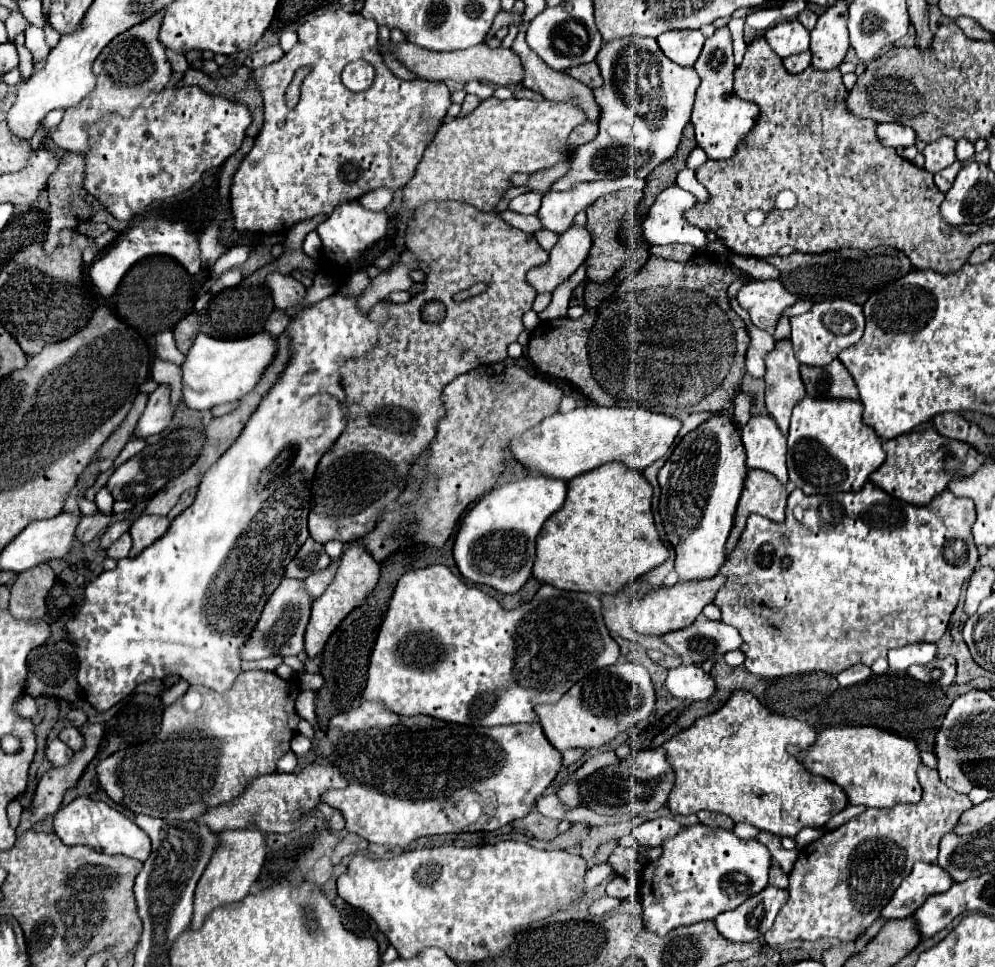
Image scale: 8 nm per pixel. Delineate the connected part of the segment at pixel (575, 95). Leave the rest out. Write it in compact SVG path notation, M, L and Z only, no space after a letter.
M518 32L512 50L522 58L524 64L524 80L522 86L534 92L540 92L546 100L552 102L566 102L574 100L576 106L586 114L586 120L598 122L600 120L600 106L594 100L594 92L574 78L566 76L564 72L554 72L552 68L546 68L534 52L530 52L530 46L526 44L526 34Z

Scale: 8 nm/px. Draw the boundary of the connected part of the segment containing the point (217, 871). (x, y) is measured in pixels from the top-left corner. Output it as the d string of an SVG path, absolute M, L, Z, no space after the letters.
M246 828L246 830L230 830L230 832L220 832L220 846L214 852L210 864L206 866L202 878L198 880L196 886L196 894L194 894L194 916L192 916L192 924L190 928L200 928L202 922L206 920L206 916L222 906L222 904L230 904L230 902L238 902L242 900L250 886L254 884L254 880L260 874L260 868L264 864L266 858L266 838L254 828Z

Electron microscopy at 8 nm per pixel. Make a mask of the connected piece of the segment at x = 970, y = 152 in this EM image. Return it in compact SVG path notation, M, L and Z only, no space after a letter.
M958 140L956 144L956 158L960 162L968 162L974 156L974 144L970 144L968 140Z

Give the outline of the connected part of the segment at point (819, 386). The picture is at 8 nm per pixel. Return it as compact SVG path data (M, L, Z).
M840 360L830 362L826 368L806 368L802 366L802 382L808 396L818 400L830 398L850 398L858 400L858 388L850 372L842 366Z

